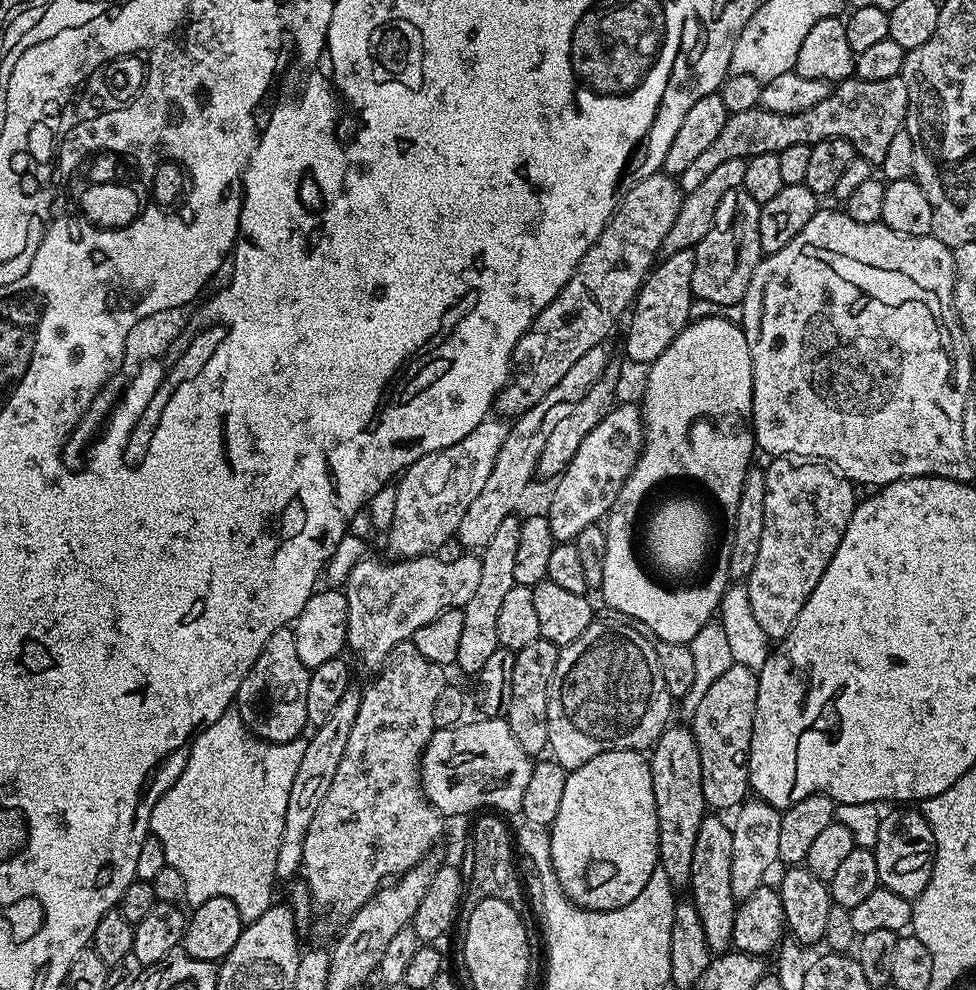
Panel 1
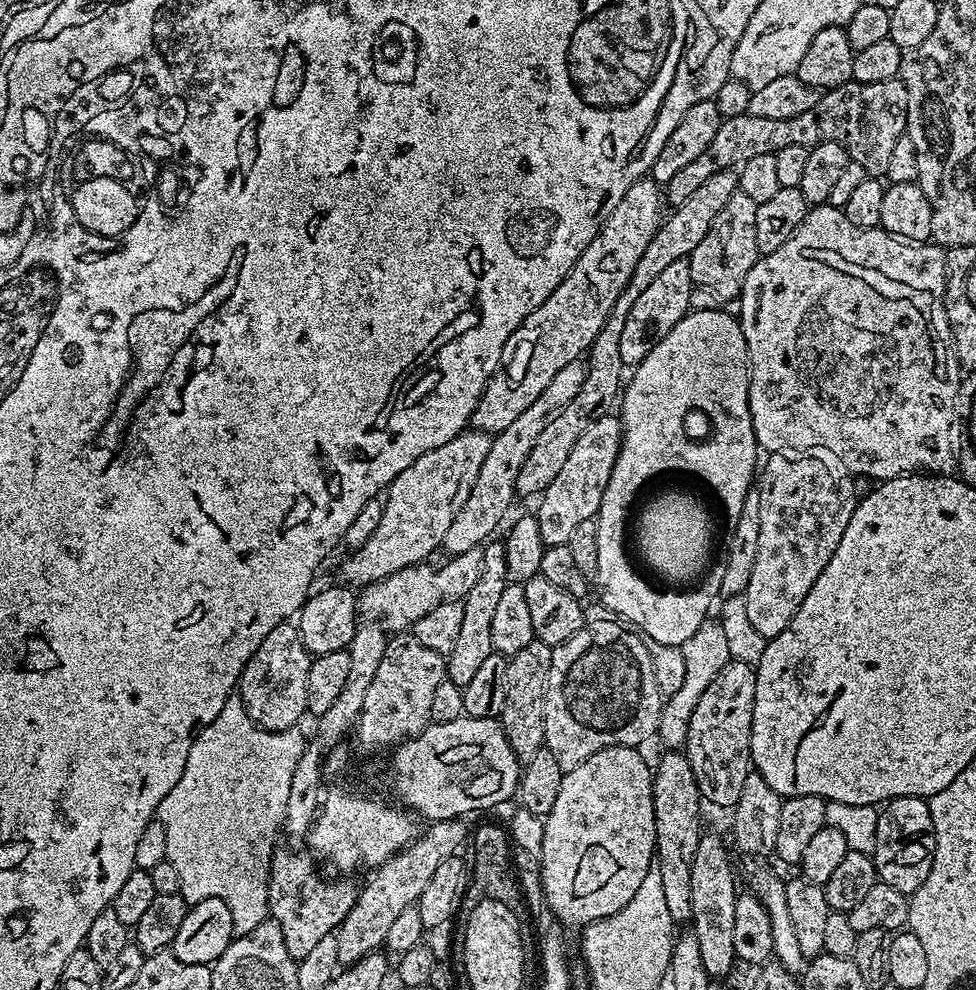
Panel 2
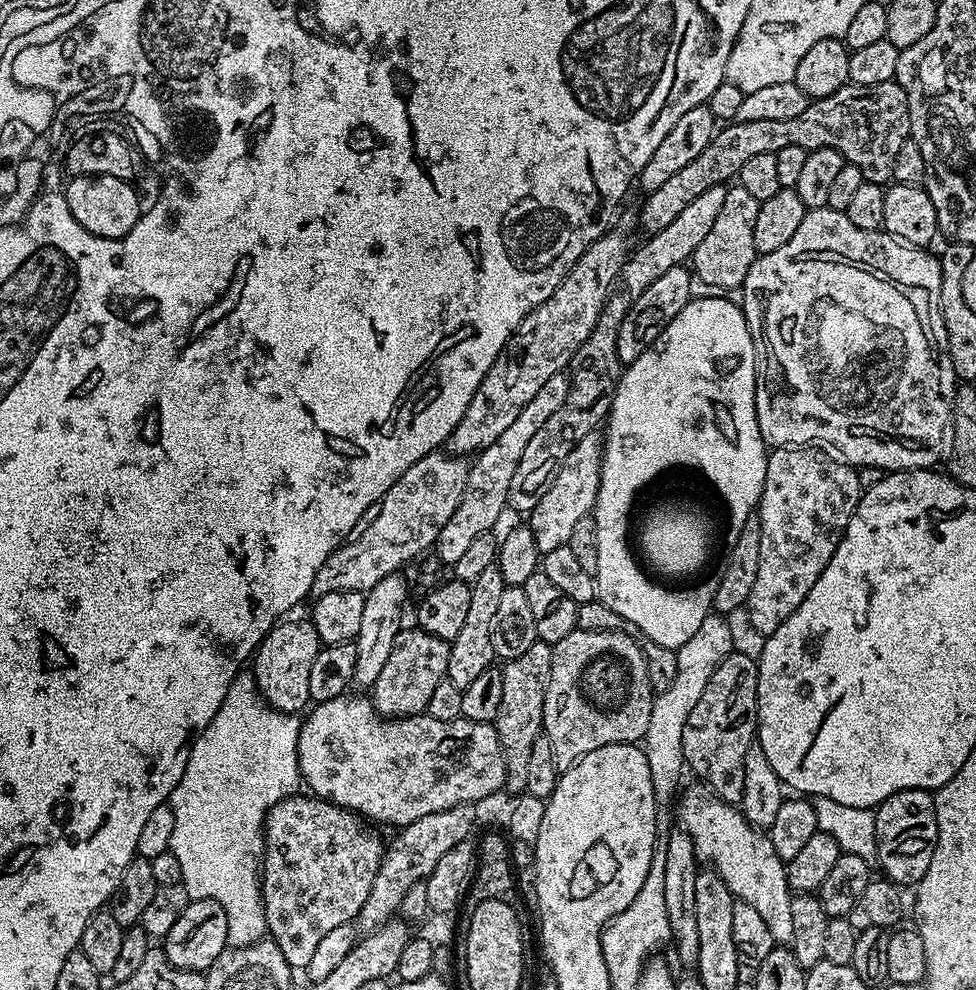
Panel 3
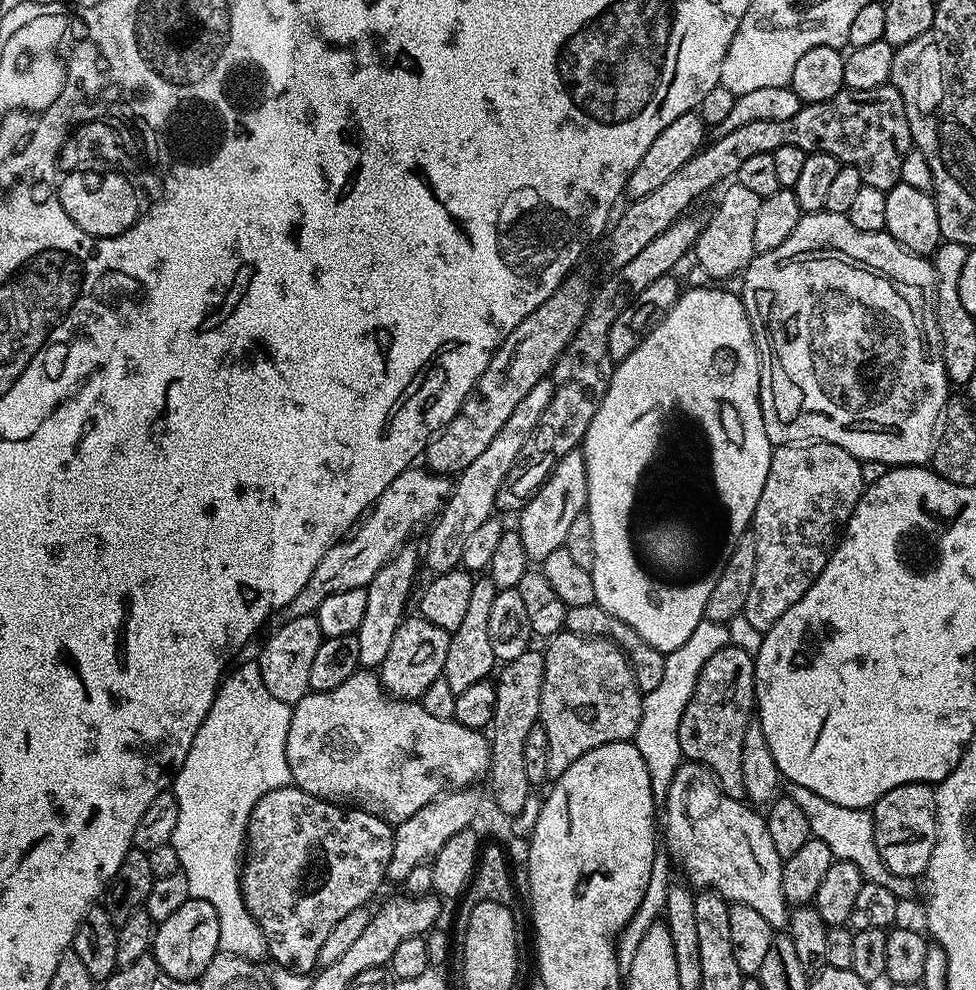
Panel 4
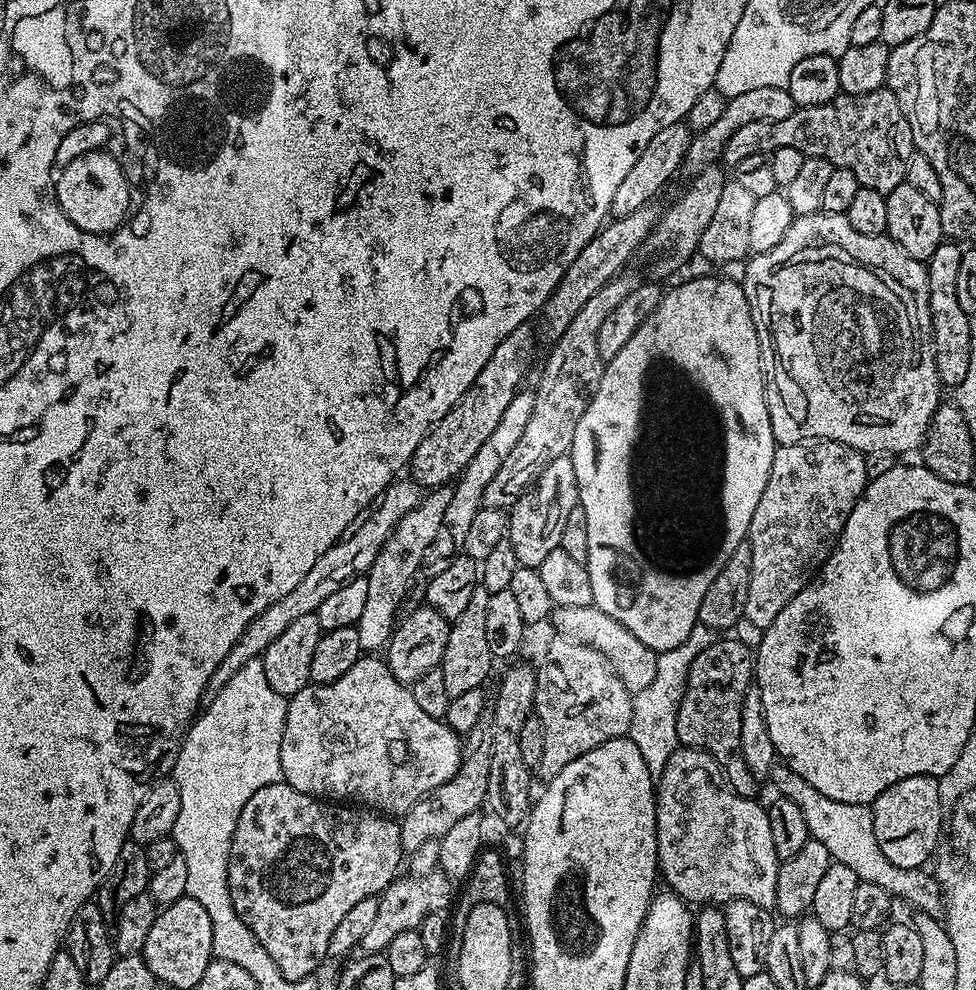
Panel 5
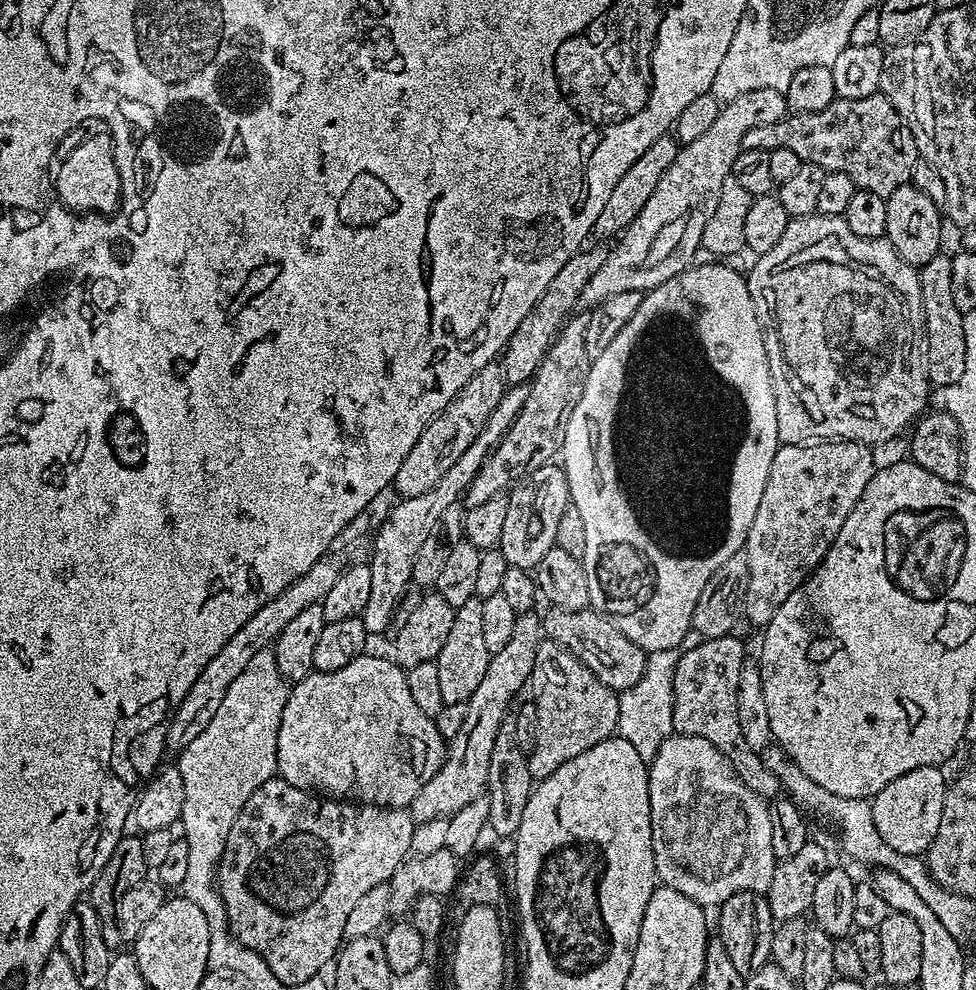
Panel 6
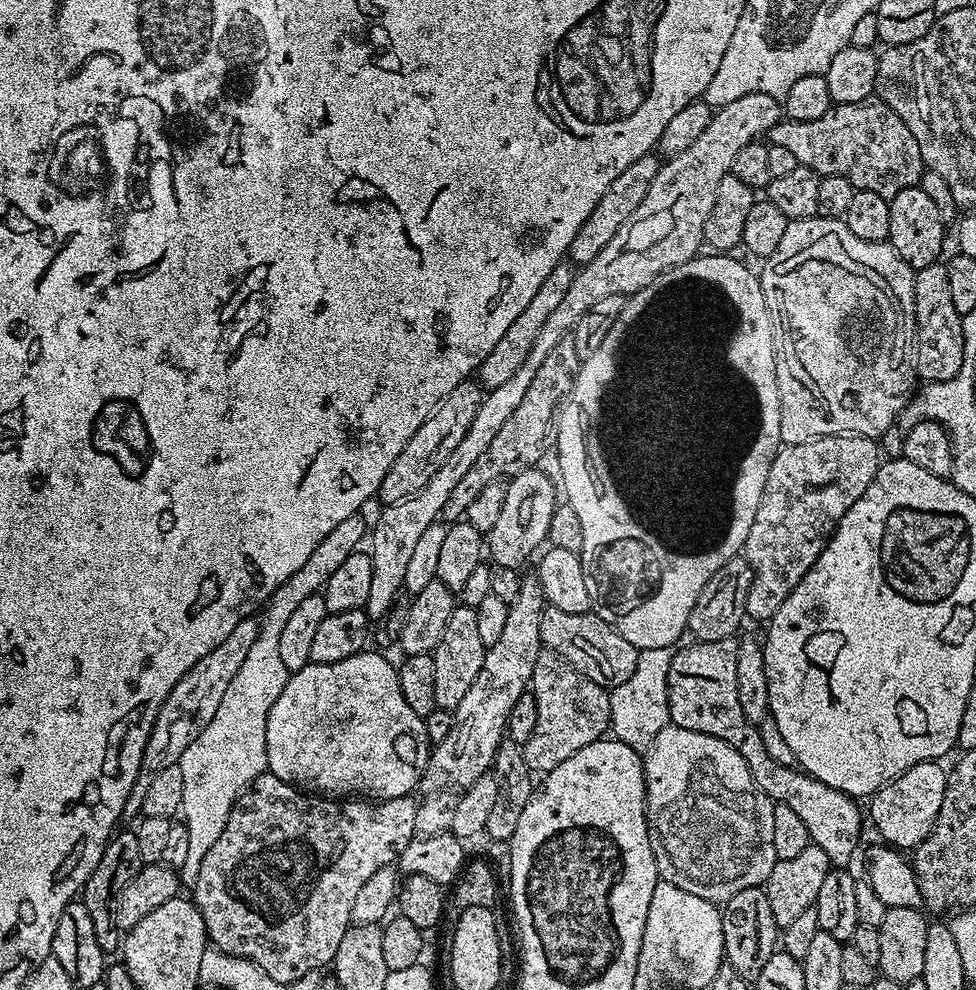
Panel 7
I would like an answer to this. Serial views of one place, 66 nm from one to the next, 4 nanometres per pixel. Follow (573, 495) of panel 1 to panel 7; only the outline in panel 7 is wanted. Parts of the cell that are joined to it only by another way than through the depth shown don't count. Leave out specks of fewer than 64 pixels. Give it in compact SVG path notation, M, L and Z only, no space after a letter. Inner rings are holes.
M540 466L527 468L507 481L502 511L494 522L494 530L486 533L486 552L490 560L492 556L491 563L495 567L523 569L523 564L528 559L531 561L547 541L550 518L554 518L558 503L558 488L542 469Z

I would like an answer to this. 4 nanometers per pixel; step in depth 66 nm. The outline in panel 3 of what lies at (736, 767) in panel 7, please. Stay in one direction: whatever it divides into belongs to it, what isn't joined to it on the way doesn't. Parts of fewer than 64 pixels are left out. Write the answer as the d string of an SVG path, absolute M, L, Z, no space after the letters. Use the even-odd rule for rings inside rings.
M707 787L683 789L684 805L678 808L678 824L692 835L696 859L711 866L726 882L736 900L745 900L770 926L777 945L791 946L794 942L794 914L790 902L794 895L788 887L786 862L774 854L770 838L745 818L739 807L718 800Z

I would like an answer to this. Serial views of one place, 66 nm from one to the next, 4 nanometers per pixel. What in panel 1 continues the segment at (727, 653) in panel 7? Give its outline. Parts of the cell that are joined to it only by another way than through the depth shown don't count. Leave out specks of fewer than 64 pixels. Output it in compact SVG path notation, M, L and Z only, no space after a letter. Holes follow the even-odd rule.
M732 664L728 670L702 697L697 712L690 719L690 731L696 739L698 746L698 758L702 762L702 794L705 805L712 810L724 810L720 808L739 809L745 800L749 799L748 787L748 755L750 754L750 742L754 730L754 710L758 702L759 675L744 665Z

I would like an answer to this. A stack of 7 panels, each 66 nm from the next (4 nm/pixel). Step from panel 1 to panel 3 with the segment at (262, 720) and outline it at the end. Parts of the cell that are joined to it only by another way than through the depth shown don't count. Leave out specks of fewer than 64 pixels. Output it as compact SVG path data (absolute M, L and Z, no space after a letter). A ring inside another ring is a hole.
M285 619L275 624L254 653L250 671L256 677L260 695L278 712L300 714L309 707L310 665L322 647L311 622Z

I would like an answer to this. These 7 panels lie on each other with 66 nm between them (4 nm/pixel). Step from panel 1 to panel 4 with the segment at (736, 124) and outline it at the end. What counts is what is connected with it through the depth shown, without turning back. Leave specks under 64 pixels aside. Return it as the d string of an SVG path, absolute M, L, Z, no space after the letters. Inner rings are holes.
M891 82L874 86L874 90L845 88L834 94L832 100L803 105L798 114L786 118L786 122L746 122L746 126L738 126L738 130L730 130L725 136L716 136L713 141L713 144L712 141L705 143L694 158L690 158L690 162L678 169L664 185L658 186L658 190L646 194L646 198L632 200L629 208L620 217L615 217L616 225L613 228L611 225L606 232L608 260L612 266L626 266L626 262L637 256L649 242L654 242L662 230L685 215L699 196L706 195L715 184L731 181L738 166L754 154L772 154L778 146L798 146L807 153L825 152L841 165L854 166L866 184L889 190L900 183L902 158L914 148L902 94L898 94Z

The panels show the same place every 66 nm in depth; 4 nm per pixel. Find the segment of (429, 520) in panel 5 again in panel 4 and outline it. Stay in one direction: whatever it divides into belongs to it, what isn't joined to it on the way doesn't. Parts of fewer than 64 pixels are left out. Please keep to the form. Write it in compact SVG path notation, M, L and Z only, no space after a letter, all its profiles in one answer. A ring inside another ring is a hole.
M405 546L399 552L395 552L386 562L386 566L382 566L382 570L378 570L378 574L374 574L374 578L368 583L366 614L362 618L362 626L358 633L360 638L358 658L365 669L379 669L390 650L394 630L398 630L401 620L405 619L410 586L418 571L416 560L418 564L417 549L415 552L412 546Z

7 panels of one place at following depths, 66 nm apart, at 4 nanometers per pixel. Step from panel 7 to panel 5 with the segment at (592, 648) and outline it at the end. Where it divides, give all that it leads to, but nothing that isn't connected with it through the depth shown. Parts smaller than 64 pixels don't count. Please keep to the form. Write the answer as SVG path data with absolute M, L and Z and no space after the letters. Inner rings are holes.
M556 608L550 617L552 632L562 638L570 638L570 642L578 642L582 646L590 646L598 650L608 659L608 665L622 678L626 690L633 694L646 689L657 673L658 654L650 646L638 642L622 622L610 618L600 608Z

